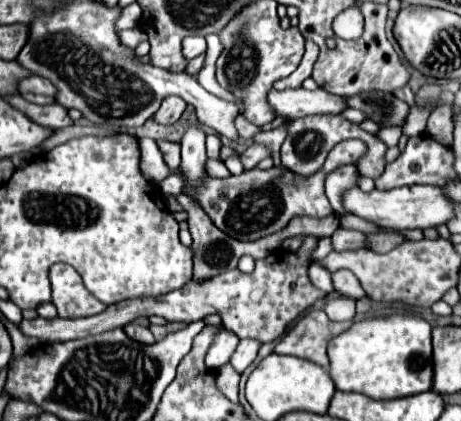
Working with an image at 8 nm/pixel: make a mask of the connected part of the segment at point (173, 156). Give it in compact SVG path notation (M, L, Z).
M157 140L157 146L159 146L161 154L163 154L165 164L167 164L171 170L177 170L177 166L179 166L179 162L181 162L181 156L179 156L181 146L175 144L175 142L167 142L167 140Z

